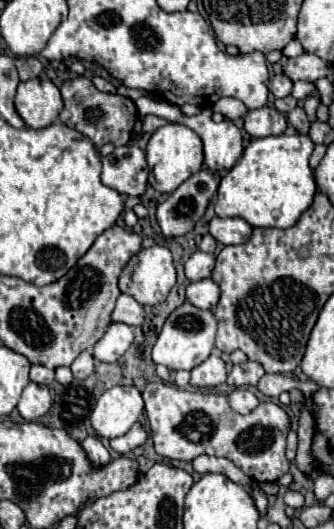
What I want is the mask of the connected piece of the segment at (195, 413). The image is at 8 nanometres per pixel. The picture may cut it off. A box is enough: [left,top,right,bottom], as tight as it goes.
[143,382,289,482]

